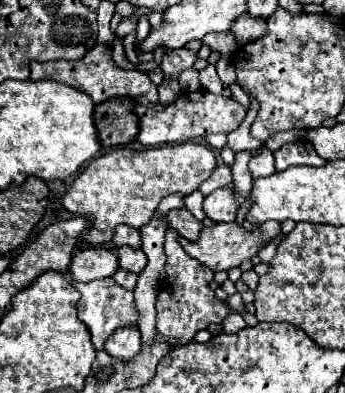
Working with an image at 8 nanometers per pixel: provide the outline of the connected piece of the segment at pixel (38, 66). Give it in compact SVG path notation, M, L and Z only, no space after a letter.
M95 44L95 48L91 48L91 52L87 52L87 56L79 58L79 60L47 60L47 62L31 62L31 80L43 80L43 78L51 78L51 80L61 80L63 84L75 86L83 92L87 92L95 104L105 102L107 98L113 96L145 96L149 102L157 104L159 102L159 94L157 94L157 86L149 80L149 76L141 70L121 70L117 68L115 60L111 58L111 48L107 44Z

